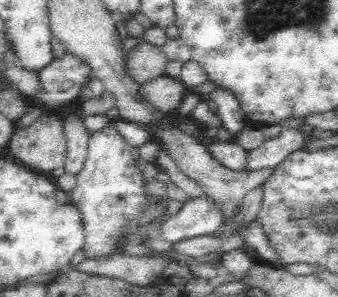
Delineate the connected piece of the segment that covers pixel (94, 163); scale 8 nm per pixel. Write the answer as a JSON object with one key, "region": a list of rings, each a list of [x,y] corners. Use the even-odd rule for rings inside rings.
{"region":[[[116,127],[90,134],[84,161],[75,173],[74,187],[67,191],[68,202],[79,211],[82,218],[84,245],[80,251],[86,260],[125,256],[128,255],[124,253],[128,243],[144,245],[150,239],[162,239],[170,197],[168,194],[154,196],[148,192],[144,170],[138,168],[140,160],[134,158],[132,148],[132,144],[117,132]],[[152,227],[160,229],[160,232],[153,236],[146,235],[146,231]],[[134,235],[138,235],[138,239]]]}

